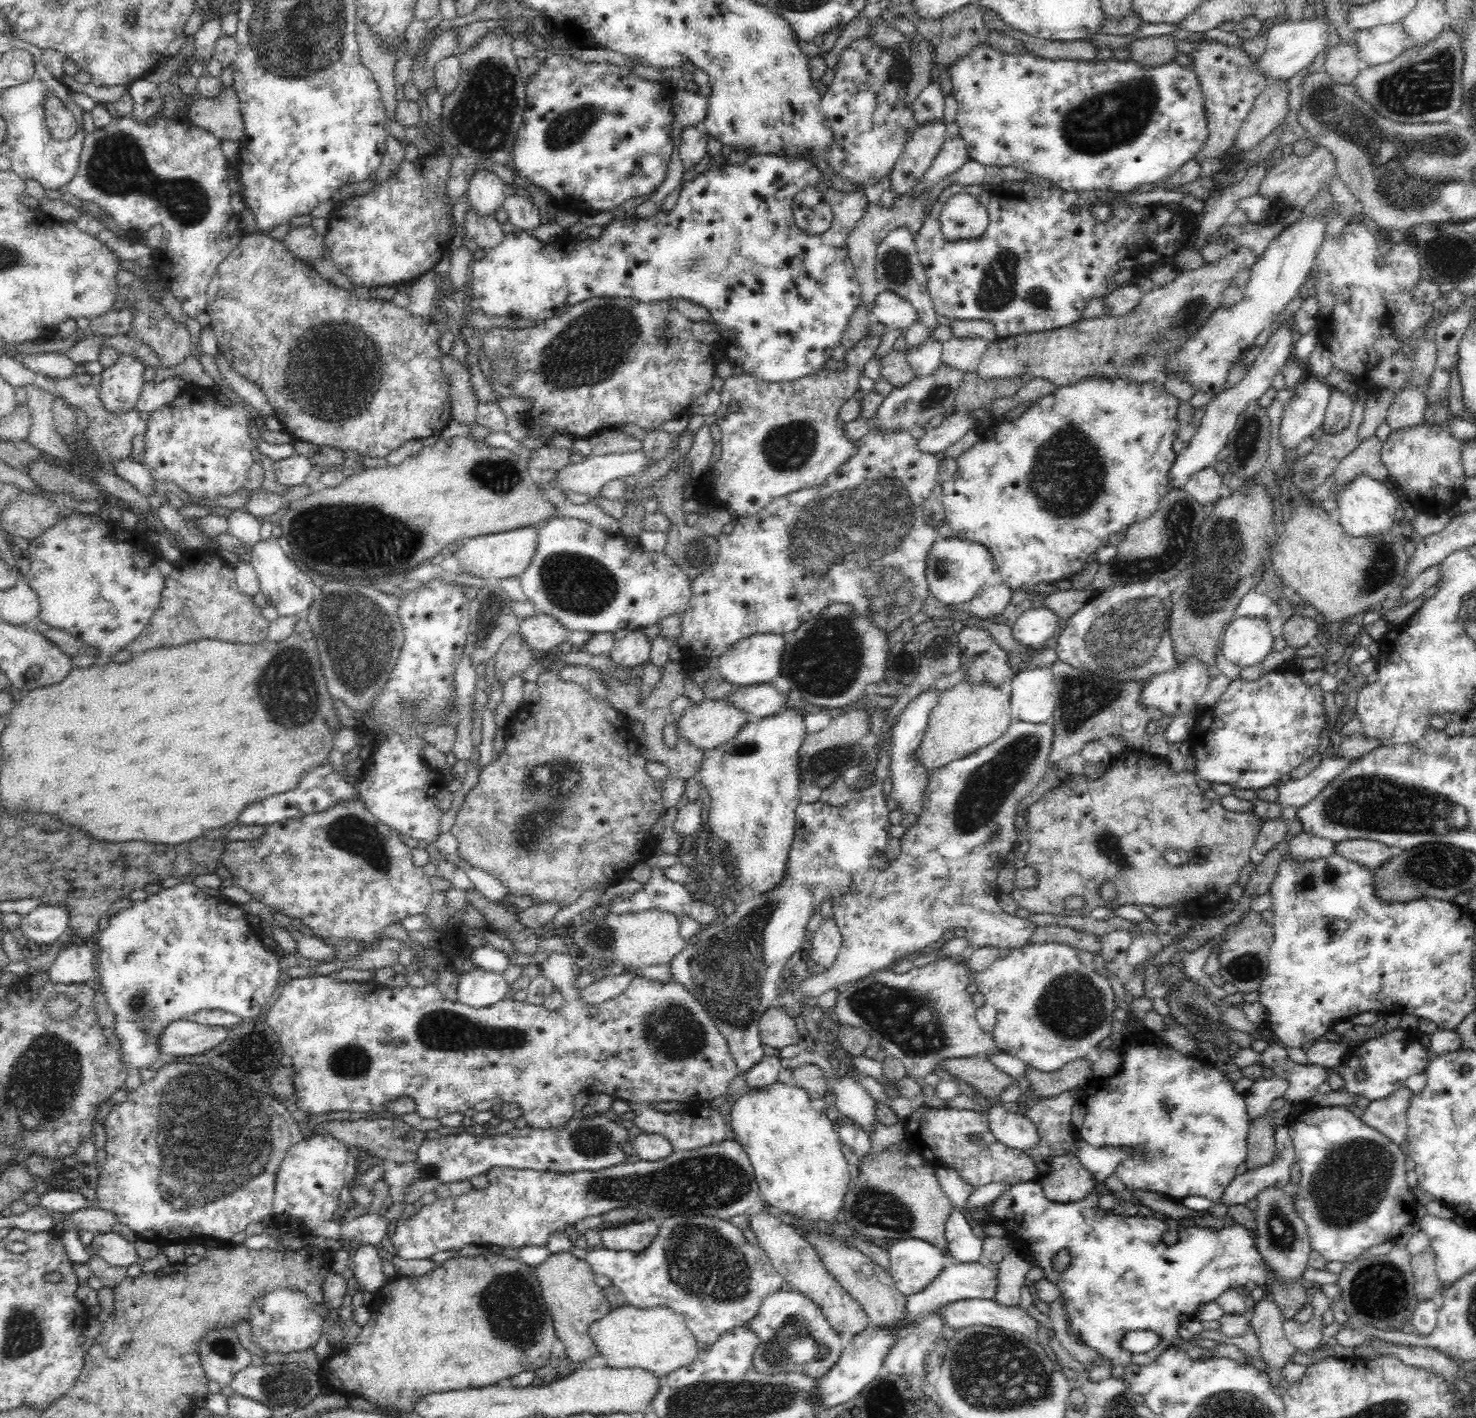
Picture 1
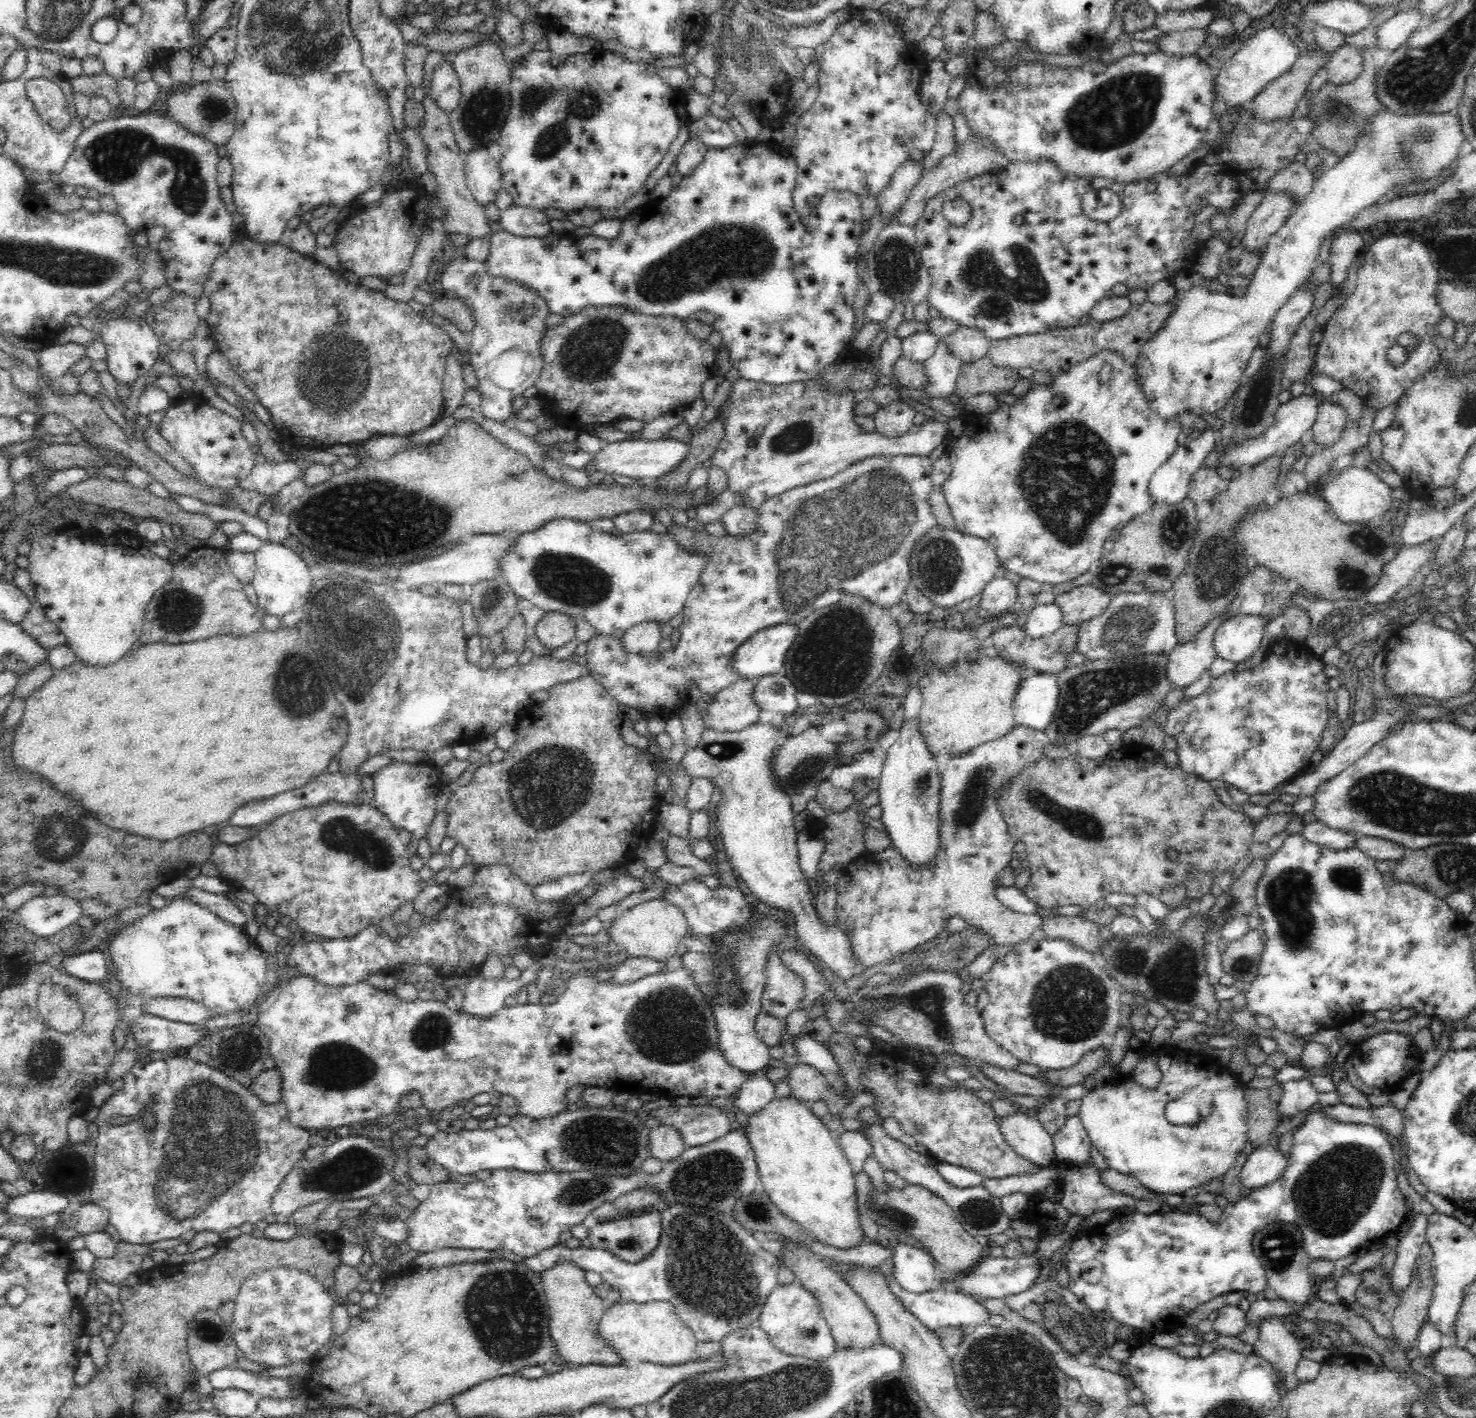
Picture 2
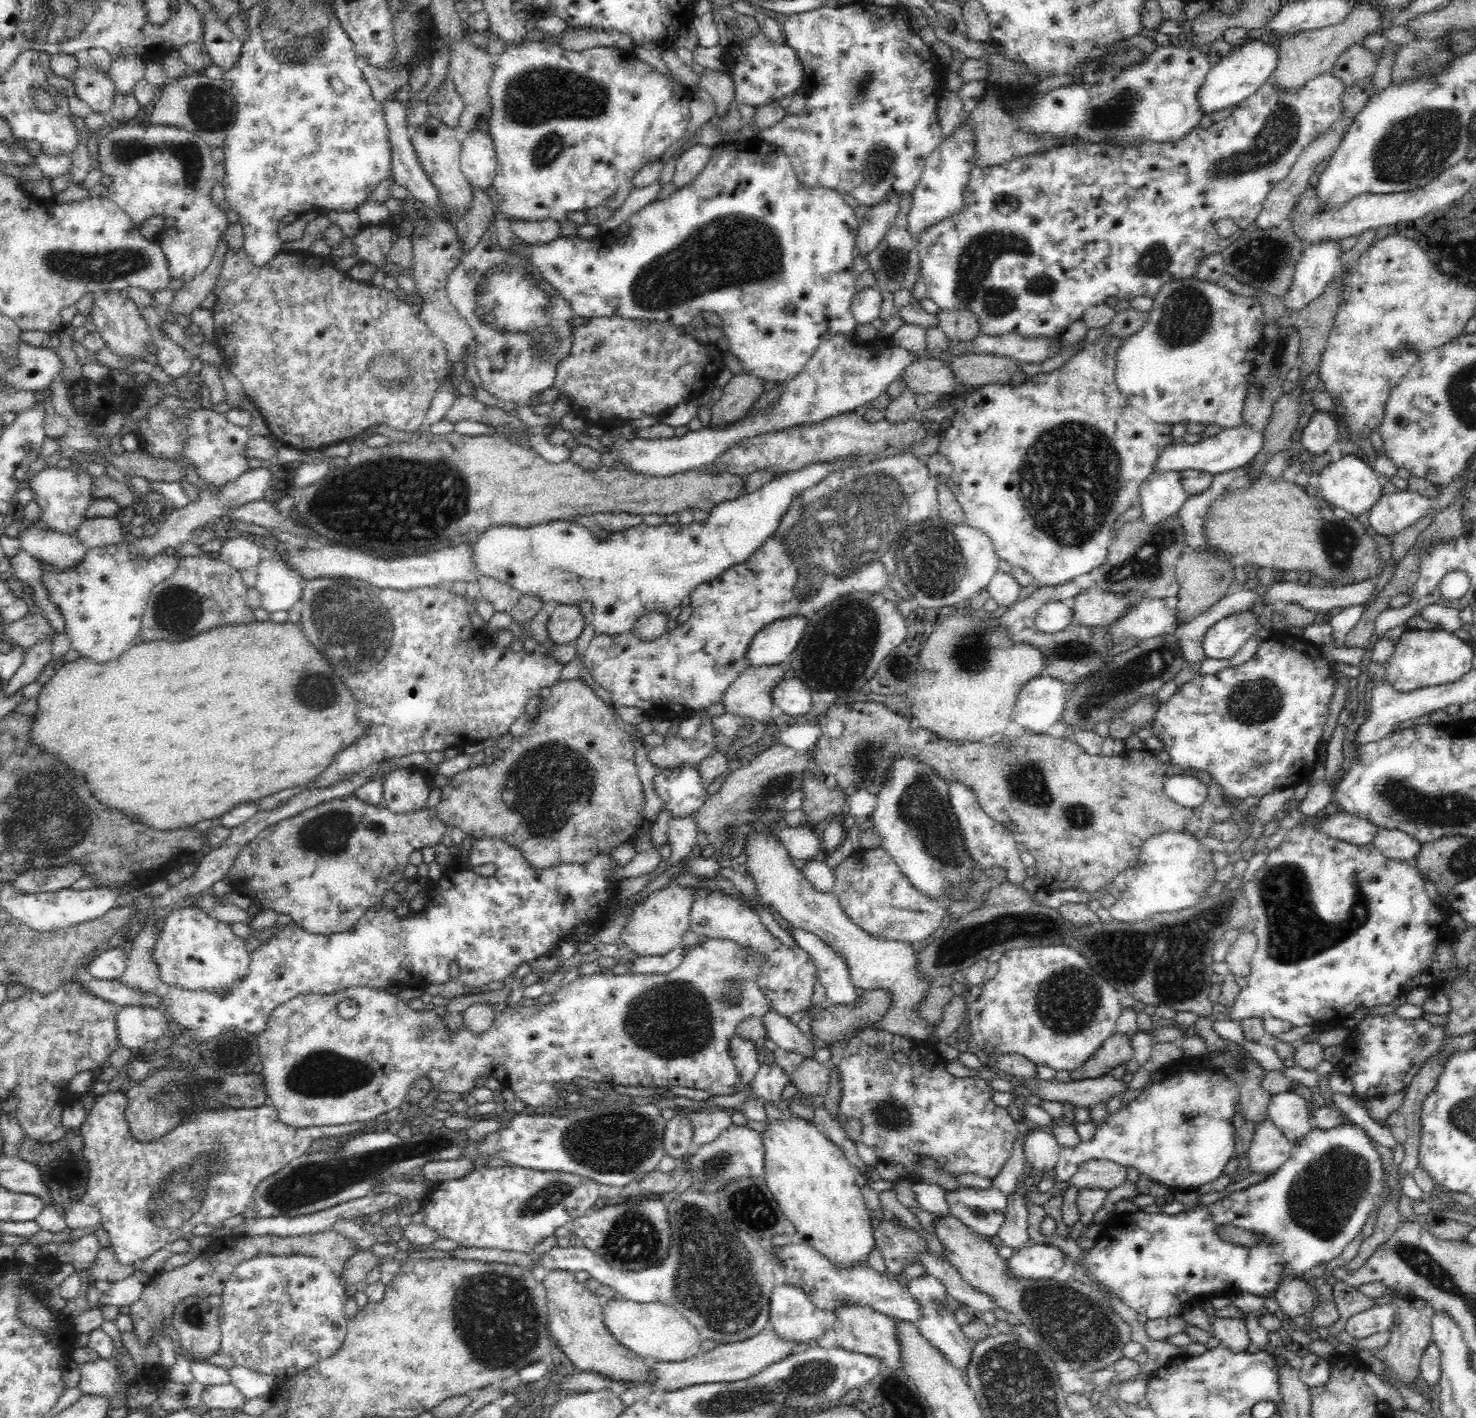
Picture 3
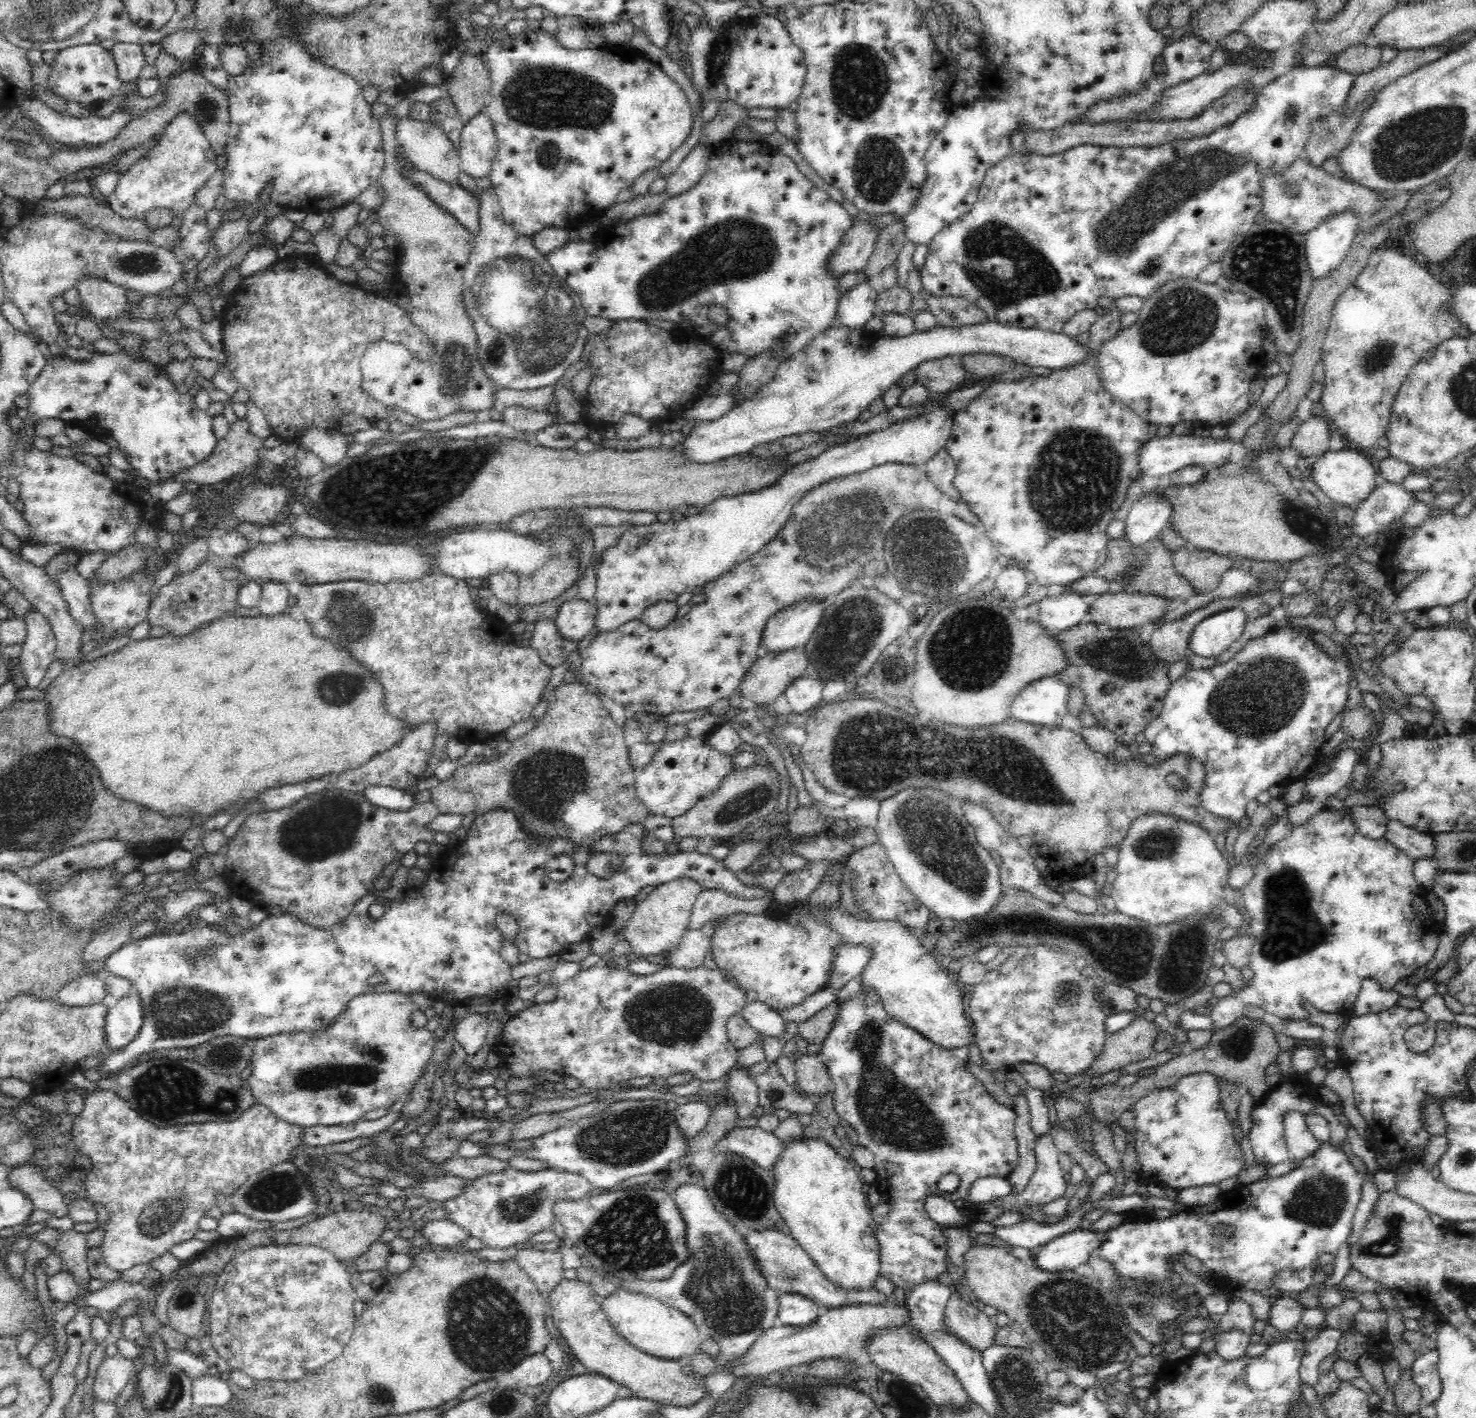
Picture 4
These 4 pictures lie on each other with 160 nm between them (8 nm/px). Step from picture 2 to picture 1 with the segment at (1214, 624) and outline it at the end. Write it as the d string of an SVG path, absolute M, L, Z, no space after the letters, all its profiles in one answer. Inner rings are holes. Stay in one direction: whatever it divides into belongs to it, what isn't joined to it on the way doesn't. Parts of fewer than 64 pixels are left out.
M1190 657L1185 663L1159 674L1157 677L1152 677L1142 688L1138 703L1146 705L1150 709L1162 711L1162 714L1170 716L1170 718L1184 713L1198 714L1198 701L1204 696L1204 692L1211 682L1208 672L1209 670L1202 665L1202 661Z

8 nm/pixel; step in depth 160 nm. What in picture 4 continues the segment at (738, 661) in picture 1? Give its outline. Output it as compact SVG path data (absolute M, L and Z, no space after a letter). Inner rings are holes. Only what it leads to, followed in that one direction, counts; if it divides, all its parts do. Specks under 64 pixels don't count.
M816 599L787 606L788 608L768 619L760 634L760 644L764 645L769 653L800 648L816 630L824 612L822 606L822 601Z

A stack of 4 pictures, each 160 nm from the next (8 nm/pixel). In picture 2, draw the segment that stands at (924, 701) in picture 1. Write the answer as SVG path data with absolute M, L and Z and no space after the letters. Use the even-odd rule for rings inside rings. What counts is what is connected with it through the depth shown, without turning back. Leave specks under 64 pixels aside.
M916 717L904 718L898 740L887 750L879 780L882 824L888 831L893 848L914 867L934 859L939 847L940 775L925 738L918 730Z

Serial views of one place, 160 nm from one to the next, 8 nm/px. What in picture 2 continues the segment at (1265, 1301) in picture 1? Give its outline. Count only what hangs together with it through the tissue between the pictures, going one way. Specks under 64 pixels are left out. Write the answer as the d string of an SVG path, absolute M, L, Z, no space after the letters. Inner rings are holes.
M1268 1316L1257 1326L1258 1341L1253 1346L1252 1354L1273 1365L1278 1380L1285 1380L1287 1393L1299 1383L1294 1375L1303 1351L1298 1337L1282 1324L1280 1317Z

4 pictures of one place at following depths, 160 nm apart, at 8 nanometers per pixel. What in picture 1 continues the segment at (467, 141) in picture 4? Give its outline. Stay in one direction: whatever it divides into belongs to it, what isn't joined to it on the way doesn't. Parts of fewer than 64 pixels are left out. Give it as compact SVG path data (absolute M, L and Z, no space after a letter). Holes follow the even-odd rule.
M478 171L467 184L471 208L482 217L494 217L503 207L505 182L494 172Z

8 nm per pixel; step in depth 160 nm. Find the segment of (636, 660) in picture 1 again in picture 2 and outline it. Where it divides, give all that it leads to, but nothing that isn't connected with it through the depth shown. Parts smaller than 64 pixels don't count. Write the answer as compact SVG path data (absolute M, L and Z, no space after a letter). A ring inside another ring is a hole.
M654 621L634 625L623 634L620 643L626 652L646 656L658 649L661 628L662 625Z

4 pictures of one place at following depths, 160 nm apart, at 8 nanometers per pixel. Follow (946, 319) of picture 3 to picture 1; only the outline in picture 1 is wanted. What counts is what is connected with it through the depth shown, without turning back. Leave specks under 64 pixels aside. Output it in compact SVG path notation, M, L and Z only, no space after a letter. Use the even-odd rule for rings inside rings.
M952 338L942 344L941 364L956 368L960 372L972 373L989 344L982 338Z

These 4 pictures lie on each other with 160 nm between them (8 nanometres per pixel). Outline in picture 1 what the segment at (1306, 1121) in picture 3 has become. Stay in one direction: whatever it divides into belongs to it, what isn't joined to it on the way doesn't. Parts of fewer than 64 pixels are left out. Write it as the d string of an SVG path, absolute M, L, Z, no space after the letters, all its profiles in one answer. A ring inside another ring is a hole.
M1290 1060L1284 1062L1284 1080L1288 1082L1287 1091L1283 1094L1285 1100L1292 1102L1310 1102L1316 1096L1318 1086L1326 1082L1332 1070L1322 1066L1300 1066Z

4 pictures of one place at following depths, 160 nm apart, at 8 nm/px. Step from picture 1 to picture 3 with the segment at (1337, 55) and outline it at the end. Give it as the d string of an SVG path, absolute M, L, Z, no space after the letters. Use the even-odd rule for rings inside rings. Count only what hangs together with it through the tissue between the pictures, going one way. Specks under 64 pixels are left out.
M1353 44L1340 54L1331 73L1340 79L1344 86L1349 87L1363 78L1372 76L1376 66L1376 59L1371 51L1362 47L1362 44Z

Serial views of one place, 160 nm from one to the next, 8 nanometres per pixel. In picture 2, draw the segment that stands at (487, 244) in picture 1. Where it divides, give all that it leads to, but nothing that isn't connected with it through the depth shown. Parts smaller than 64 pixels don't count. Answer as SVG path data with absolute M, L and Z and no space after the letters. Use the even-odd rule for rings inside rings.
M430 51L426 55L423 66L422 87L424 88L424 98L421 104L425 107L426 121L420 136L427 146L428 168L436 176L437 190L439 190L439 197L431 195L429 198L429 213L432 218L438 218L440 214L443 214L443 225L447 233L457 232L458 234L465 234L469 239L482 238L488 240L492 236L490 220L486 218L484 206L474 200L473 194L465 181L464 164L458 157L461 150L454 141L454 135L448 122L449 114L441 110L429 95L432 81L431 73L440 61L451 60L453 57L454 55L451 53L444 54L441 51Z

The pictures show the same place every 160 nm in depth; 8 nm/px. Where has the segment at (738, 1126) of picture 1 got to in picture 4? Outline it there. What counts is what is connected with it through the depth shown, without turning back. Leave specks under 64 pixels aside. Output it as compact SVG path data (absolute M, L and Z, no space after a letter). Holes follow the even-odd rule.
M804 1134L796 1138L790 1138L790 1140L782 1142L782 1152L778 1154L778 1158L774 1158L772 1162L772 1176L773 1176L773 1190L772 1199L775 1203L775 1207L778 1209L780 1216L783 1218L784 1229L789 1231L796 1240L797 1243L810 1255L810 1258L814 1259L816 1266L822 1270L822 1273L826 1275L826 1278L830 1279L832 1283L848 1290L853 1289L868 1289L874 1287L876 1277L880 1271L880 1259L879 1259L879 1246L878 1239L876 1239L875 1229L873 1226L873 1216L868 1208L867 1200L867 1186L865 1182L858 1177L856 1170L852 1167L849 1161L842 1158L841 1155L834 1150L833 1146L830 1146L822 1138L806 1138Z

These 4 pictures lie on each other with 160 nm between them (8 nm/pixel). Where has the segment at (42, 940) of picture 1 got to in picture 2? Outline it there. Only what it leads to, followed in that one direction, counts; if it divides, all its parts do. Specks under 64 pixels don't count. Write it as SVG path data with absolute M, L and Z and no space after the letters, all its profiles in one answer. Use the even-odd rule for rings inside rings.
M60 892L51 897L31 898L17 910L16 916L25 930L39 938L50 938L76 924L82 911L78 901Z

